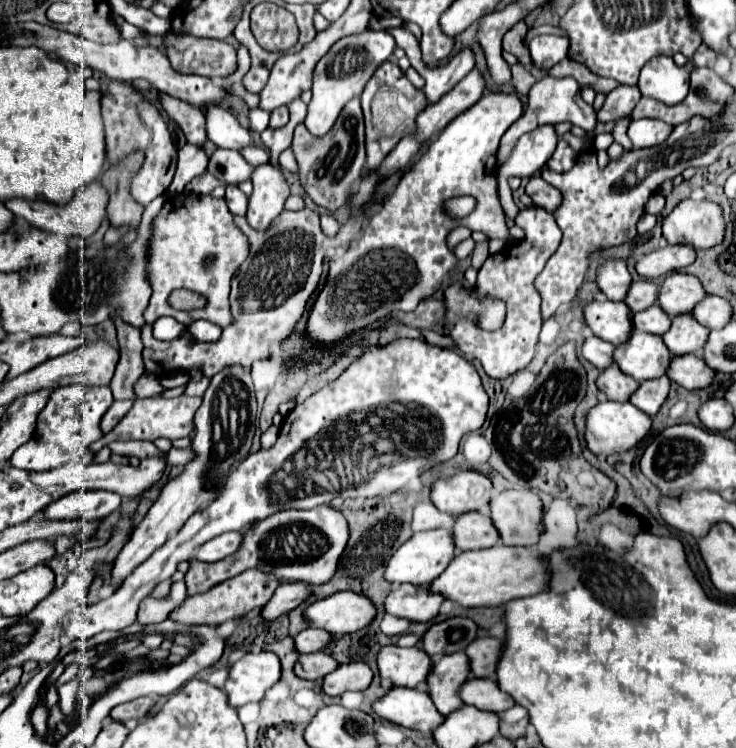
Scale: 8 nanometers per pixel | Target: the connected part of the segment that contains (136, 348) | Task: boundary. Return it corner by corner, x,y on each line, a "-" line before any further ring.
116,312
112,314
112,322
118,332
120,362
116,366
110,388
112,388
114,400
138,400
134,392
134,384
144,374
140,330
136,326
128,326
126,322
122,322
122,318

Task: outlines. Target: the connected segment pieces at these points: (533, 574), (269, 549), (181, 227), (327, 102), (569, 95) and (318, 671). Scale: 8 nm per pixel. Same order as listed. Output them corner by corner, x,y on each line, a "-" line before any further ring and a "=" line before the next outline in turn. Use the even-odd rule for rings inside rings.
492,546
488,550
472,550
458,552
450,566
430,582
428,590
432,594
440,594
446,600
460,604
462,608
476,606
502,606
516,598
534,596
548,588
546,584
546,566
542,566
542,554
530,548
516,546
=
318,506
312,510
282,510
264,520
254,522
242,536
242,546
236,554
222,558
220,562
206,564
190,558
190,570
186,572
188,594
200,594
212,586
248,570
256,568
266,574
274,574
284,582
306,582
310,586
328,582
334,572
338,558
348,542
348,522
332,506
=
176,194
170,196
160,214
152,222
152,236
148,240
148,282
152,288
150,308
146,308
146,322
154,322
160,316
172,316
184,326
194,320
210,320
220,328
226,328
232,322
228,296
230,296
230,278
238,266
248,256
248,240
234,226
232,214
224,198
214,198
210,194
-
176,288
186,288
198,292
206,298
206,306
194,310
176,310
170,306
168,298
=
366,30
362,34
352,34
352,36
340,38
314,68
312,100
308,104
308,116
304,122
306,128
314,136
326,134
334,126
334,122
336,122
338,114
342,112
342,108
346,106
346,102
350,98
356,98
362,94
362,90
364,90
366,82
370,80
370,76
374,74
374,70
392,56
394,48
396,48
396,42
386,30
382,30
382,32
=
546,76
542,80
538,80
530,92
528,92
528,108
524,110
522,118
518,118
508,130
506,134
502,136
502,142
500,142
500,148
498,148
498,162
502,164
508,154
510,154
510,148
516,144
516,140
538,128
540,124
558,124
558,122
570,122
574,126
580,126
584,130
594,130
596,126
596,110
592,104
584,102
582,96
580,96
580,84
572,78
572,76
564,76
564,78
554,78
554,76
=
312,652
302,654
294,666
294,674
304,680
318,680
324,678
328,672
332,672
338,666
338,662
326,654
326,652

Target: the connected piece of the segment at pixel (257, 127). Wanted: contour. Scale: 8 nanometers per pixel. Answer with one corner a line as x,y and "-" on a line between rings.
254,108
248,112
248,128
254,132
264,132
268,128
268,120
270,120
270,112

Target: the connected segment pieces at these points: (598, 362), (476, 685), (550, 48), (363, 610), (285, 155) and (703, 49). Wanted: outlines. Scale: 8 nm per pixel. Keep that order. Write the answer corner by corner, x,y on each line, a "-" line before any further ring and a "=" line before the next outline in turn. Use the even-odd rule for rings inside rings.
588,336
582,344
582,356
592,362
598,370
604,370
608,366
612,366
612,350
614,346
598,336
=
468,678
458,694
464,704
476,706
484,712
500,714
502,710
514,706
514,700
506,692
500,692
498,684
492,678
=
542,34
542,36
530,40
528,50
530,50
530,58
532,58
534,66
548,72
554,64
558,64
560,60
564,60
568,56
568,46
570,46
568,38
=
336,592
306,606
304,618
314,628
322,628
332,636
344,636
368,626
374,618
374,612
376,610
366,596
354,592
=
288,148
288,150
284,150
284,152
280,154
280,164
282,164
282,168
284,168
284,170
288,170
288,172
292,172
292,174
296,174
296,172
298,172
298,164
296,164
294,154
292,154
292,150
290,150
290,148
=
702,44
702,46
696,50
694,58
692,58
694,66
714,66
714,60
716,60
716,54
714,54
706,44

